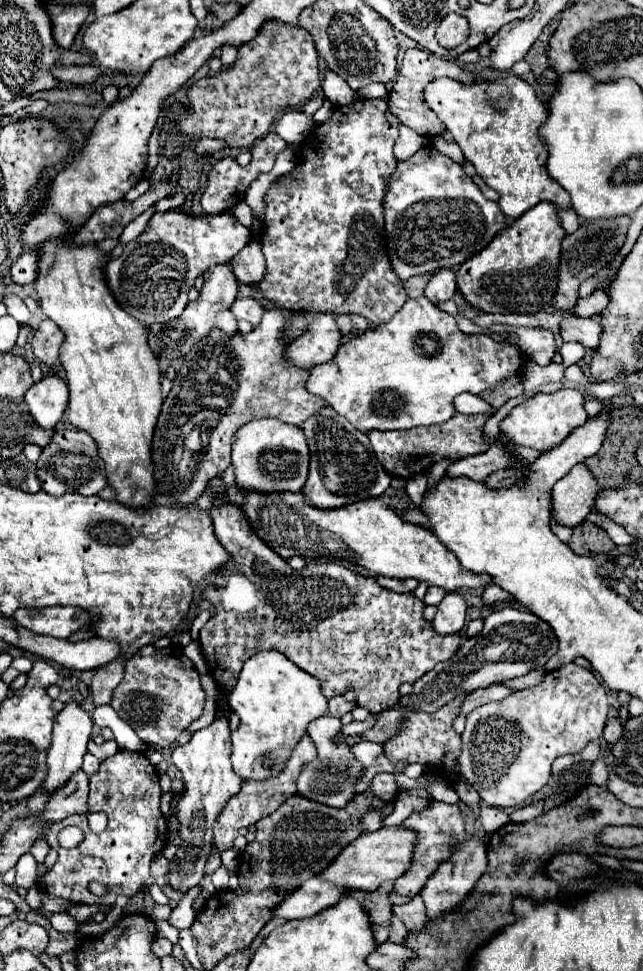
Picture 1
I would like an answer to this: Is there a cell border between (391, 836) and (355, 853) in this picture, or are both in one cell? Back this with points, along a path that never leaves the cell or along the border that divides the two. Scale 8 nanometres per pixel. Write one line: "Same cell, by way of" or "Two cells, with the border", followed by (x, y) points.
Same cell, by way of (378, 851)

